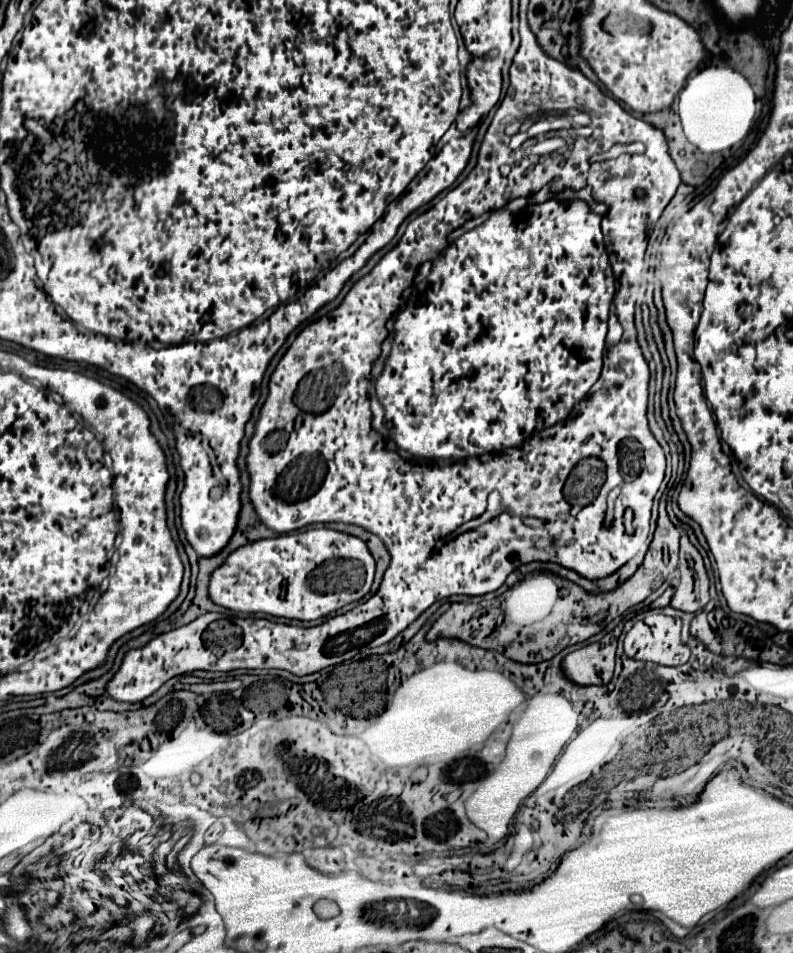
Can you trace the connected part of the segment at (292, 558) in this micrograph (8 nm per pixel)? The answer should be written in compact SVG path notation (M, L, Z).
M320 527L305 532L279 535L278 538L266 538L252 544L246 544L232 552L224 566L212 572L210 576L210 598L212 602L243 614L267 614L288 620L318 620L324 618L346 604L362 600L374 582L376 562L368 546L350 534Z

